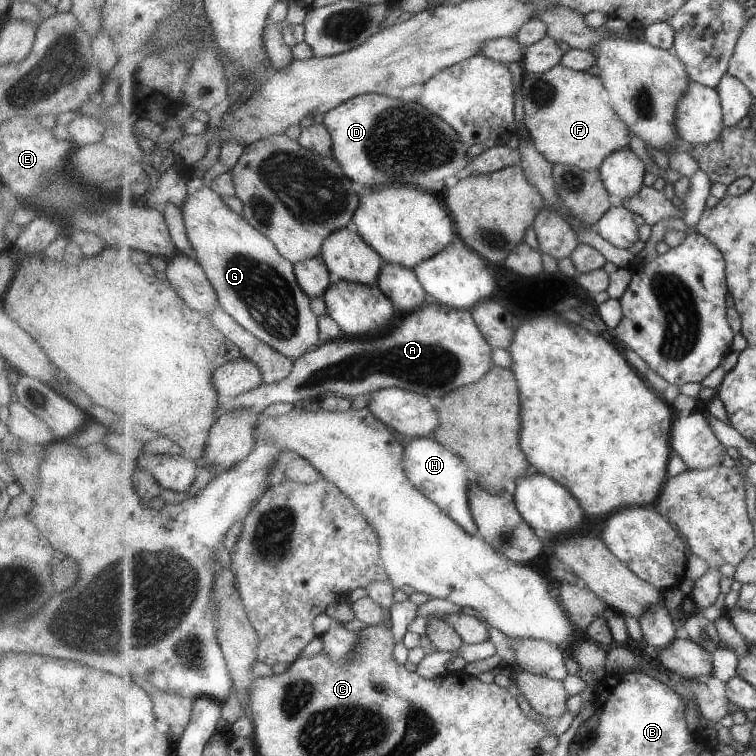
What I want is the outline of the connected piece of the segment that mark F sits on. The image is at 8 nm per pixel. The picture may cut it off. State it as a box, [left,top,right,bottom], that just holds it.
[520,63,631,170]

